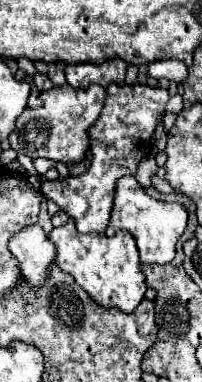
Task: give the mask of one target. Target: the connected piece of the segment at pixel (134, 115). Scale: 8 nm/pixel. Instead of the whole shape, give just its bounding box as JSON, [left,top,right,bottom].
[41,83,169,233]

